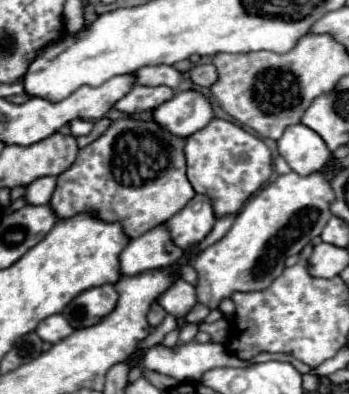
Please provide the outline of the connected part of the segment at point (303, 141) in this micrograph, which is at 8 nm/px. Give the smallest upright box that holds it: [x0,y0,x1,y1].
[278,124,330,176]

